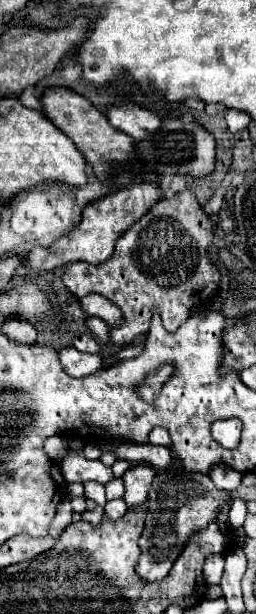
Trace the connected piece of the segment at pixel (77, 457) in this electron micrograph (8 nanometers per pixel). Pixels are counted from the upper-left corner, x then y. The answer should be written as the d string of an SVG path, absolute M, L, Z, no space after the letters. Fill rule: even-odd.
M81 439L69 441L69 455L65 457L65 461L61 461L61 471L65 473L67 483L97 481L97 483L105 485L115 477L111 467L105 467L101 461L91 461L83 455Z

